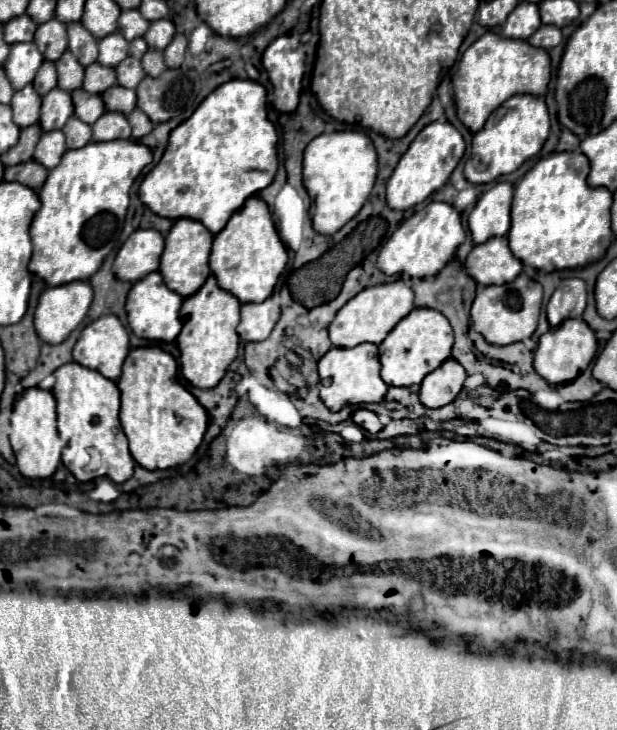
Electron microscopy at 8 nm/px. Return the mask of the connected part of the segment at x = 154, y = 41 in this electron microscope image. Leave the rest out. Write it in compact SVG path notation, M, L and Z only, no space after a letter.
M161 18L157 22L151 22L149 30L145 32L145 42L149 48L155 48L155 50L165 50L165 46L173 40L173 34L175 34L175 26L171 20L167 18Z

